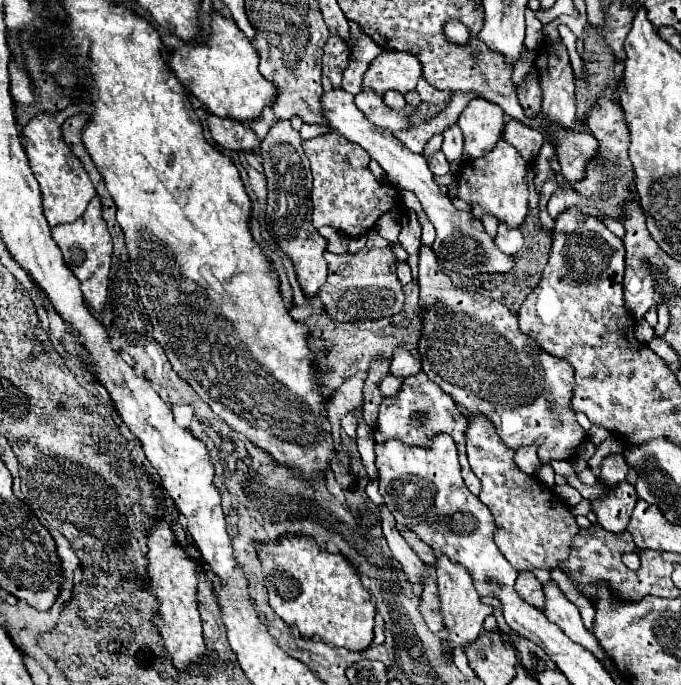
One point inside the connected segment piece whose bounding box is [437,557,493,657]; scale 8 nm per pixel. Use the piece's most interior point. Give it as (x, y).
(463, 613)

